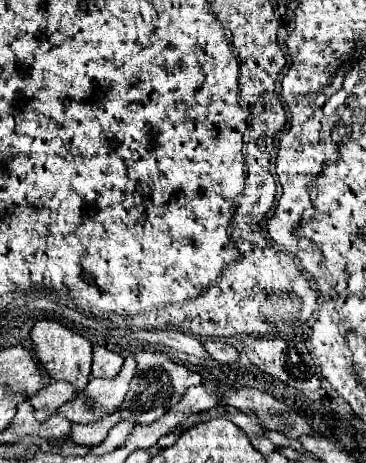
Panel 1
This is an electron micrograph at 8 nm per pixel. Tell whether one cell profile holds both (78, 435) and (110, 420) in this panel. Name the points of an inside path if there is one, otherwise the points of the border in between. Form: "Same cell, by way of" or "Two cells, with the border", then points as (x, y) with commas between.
Same cell, by way of (94, 431)

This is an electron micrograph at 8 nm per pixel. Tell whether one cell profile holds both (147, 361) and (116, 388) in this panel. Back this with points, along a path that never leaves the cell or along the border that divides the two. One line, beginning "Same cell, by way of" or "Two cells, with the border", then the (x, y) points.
Two cells, with the border (117, 412), (117, 408), (120, 406), (120, 403), (124, 402), (126, 393), (130, 390), (132, 379), (136, 374), (137, 365), (134, 357)

